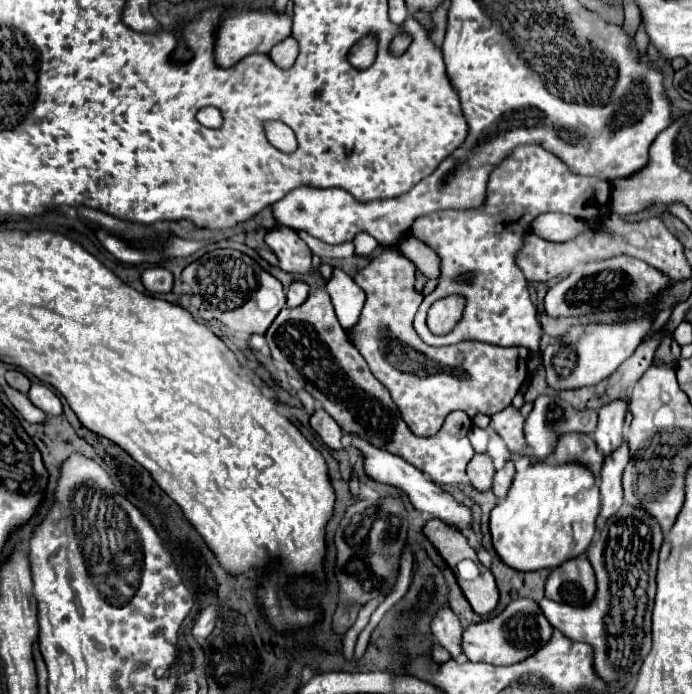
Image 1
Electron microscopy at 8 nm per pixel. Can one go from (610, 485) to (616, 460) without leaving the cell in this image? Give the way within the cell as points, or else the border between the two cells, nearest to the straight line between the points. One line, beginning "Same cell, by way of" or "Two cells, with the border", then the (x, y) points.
Same cell, by way of (614, 470)

